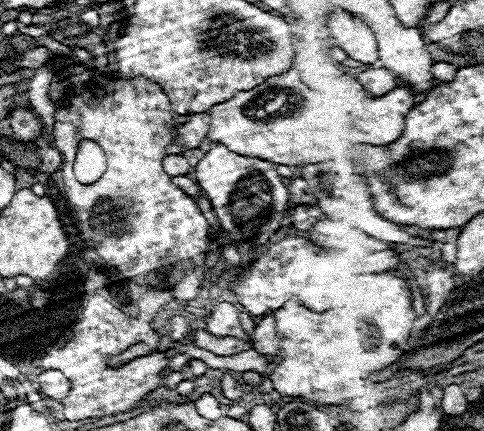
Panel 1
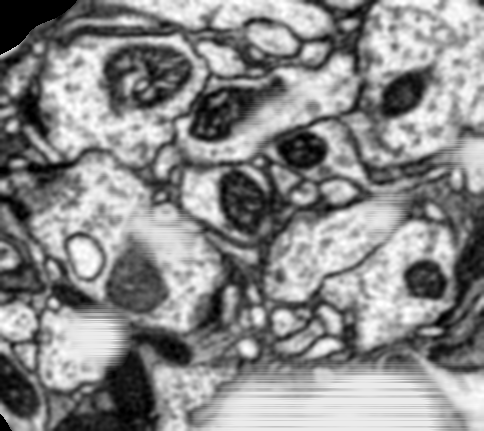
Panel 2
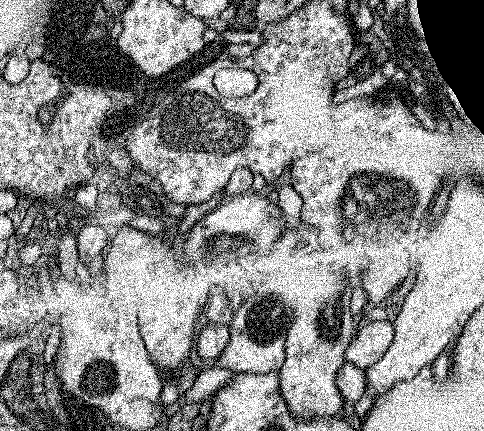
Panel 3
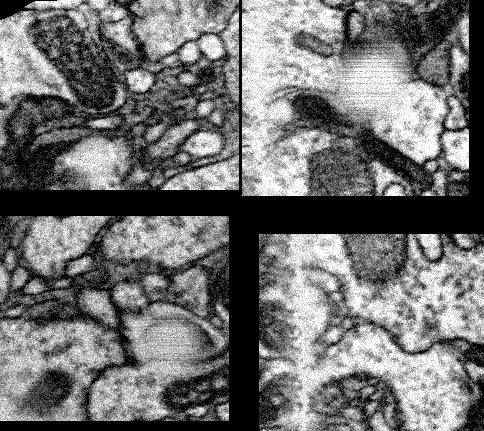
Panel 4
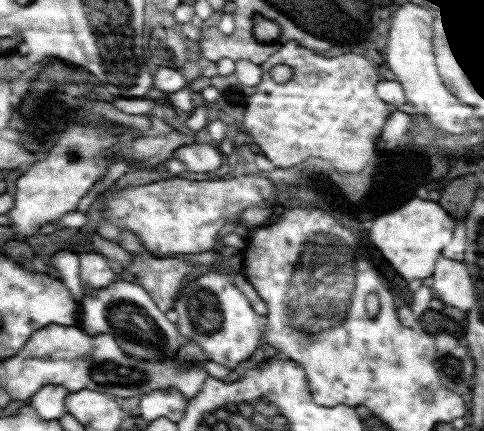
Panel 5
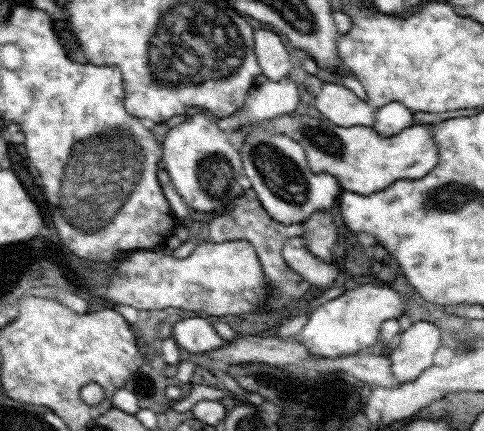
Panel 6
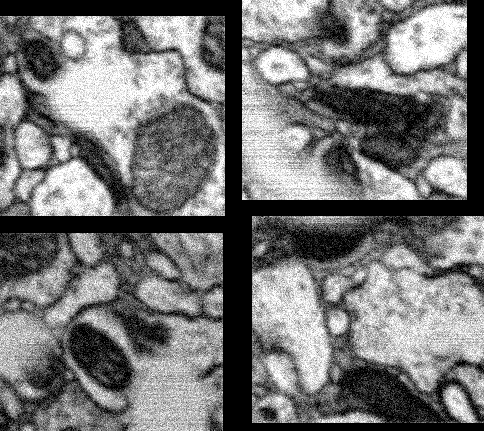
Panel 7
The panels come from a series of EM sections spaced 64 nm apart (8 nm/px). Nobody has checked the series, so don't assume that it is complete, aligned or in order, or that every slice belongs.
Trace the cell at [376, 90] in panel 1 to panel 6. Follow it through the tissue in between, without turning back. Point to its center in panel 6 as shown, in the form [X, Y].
[390, 120]

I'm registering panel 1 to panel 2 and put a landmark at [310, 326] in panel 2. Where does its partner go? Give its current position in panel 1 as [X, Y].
[247, 335]

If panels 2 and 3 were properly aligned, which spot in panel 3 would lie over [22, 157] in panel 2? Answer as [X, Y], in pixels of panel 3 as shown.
[350, 68]

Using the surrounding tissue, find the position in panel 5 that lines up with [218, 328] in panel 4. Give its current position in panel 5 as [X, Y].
[171, 323]

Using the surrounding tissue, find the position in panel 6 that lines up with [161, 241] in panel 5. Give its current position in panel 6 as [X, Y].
[243, 260]

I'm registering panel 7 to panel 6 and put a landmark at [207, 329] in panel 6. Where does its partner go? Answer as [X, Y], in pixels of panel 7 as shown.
[284, 61]

